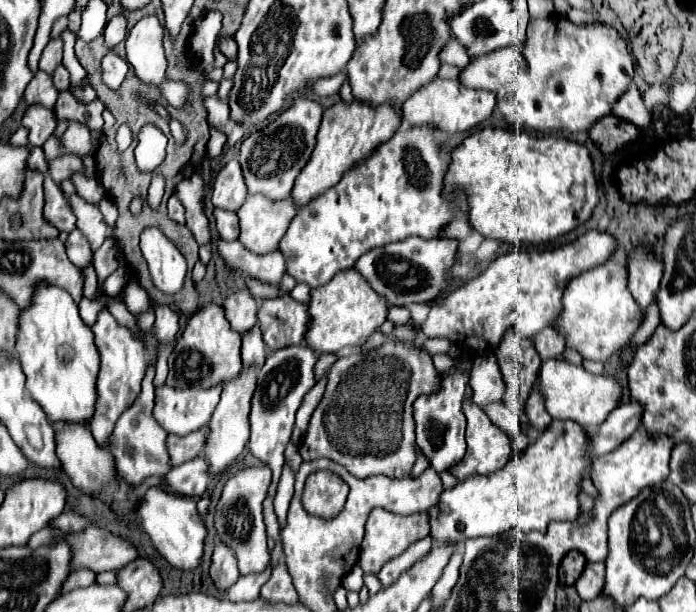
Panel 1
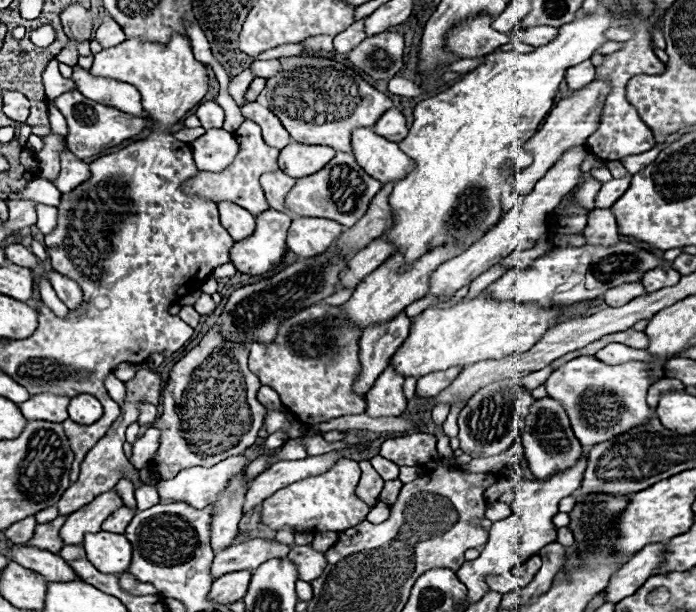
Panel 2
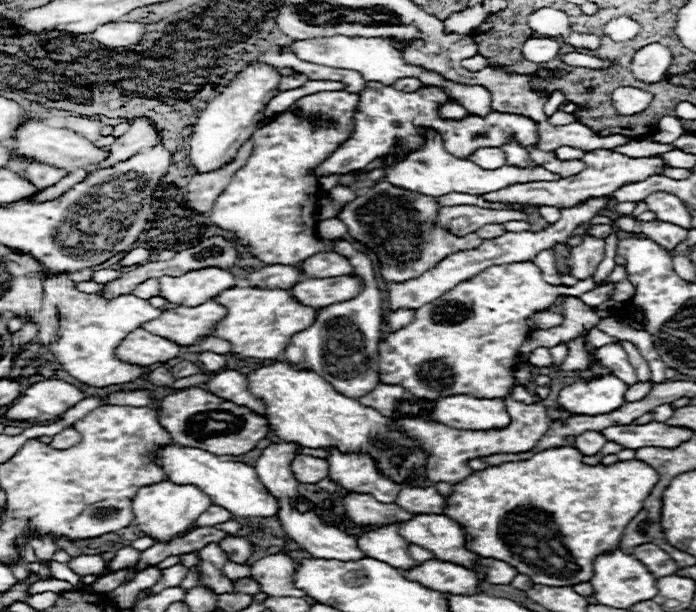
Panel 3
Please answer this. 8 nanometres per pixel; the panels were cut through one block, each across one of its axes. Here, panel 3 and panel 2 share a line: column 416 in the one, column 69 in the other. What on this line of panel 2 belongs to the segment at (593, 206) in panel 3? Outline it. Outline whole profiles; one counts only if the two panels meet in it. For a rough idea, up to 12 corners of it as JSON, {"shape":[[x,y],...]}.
{"shape":[[52,270],[48,278],[70,310],[82,304],[82,290],[72,278]]}

